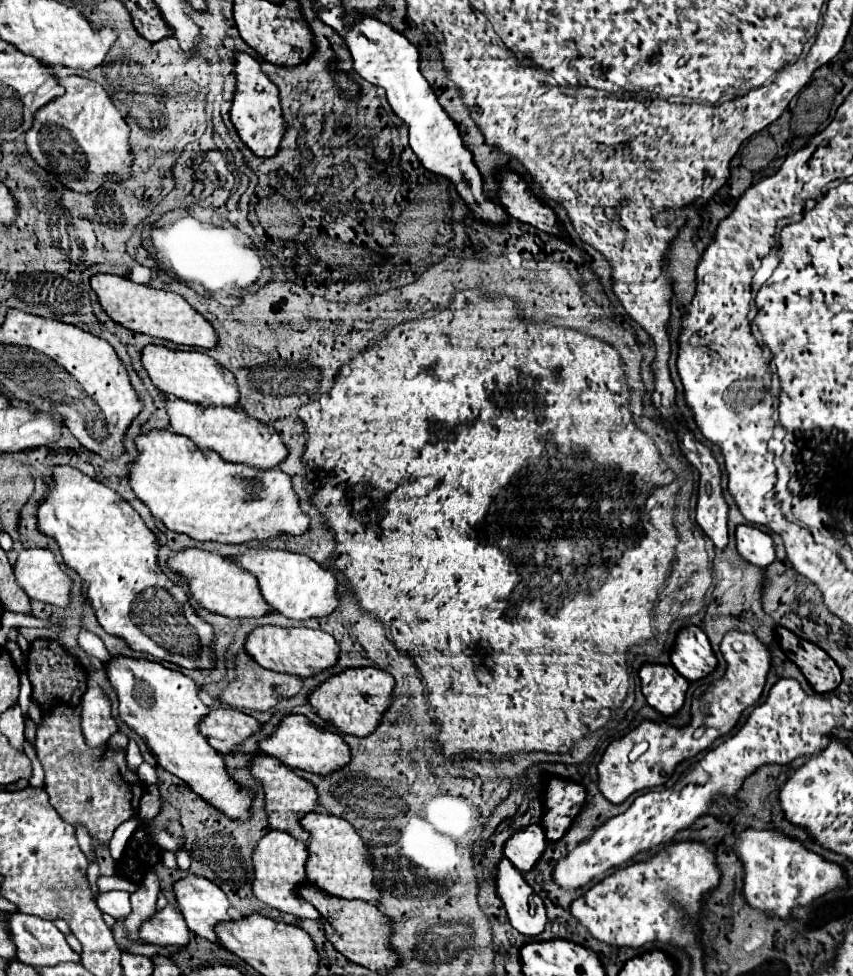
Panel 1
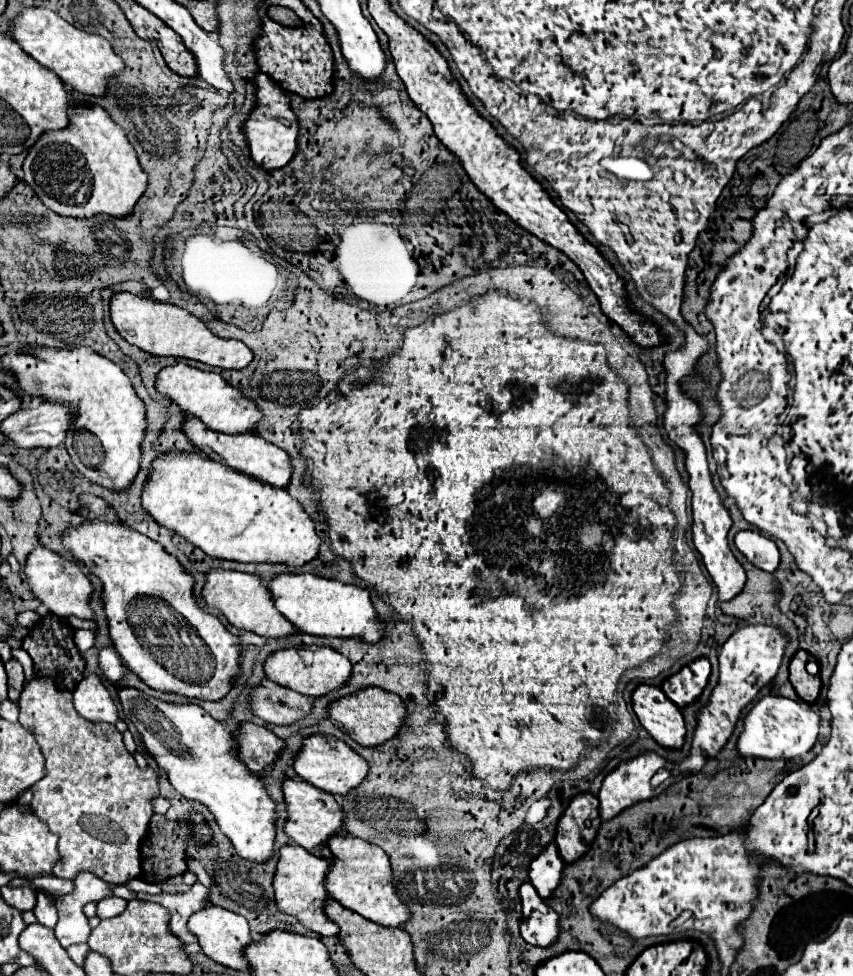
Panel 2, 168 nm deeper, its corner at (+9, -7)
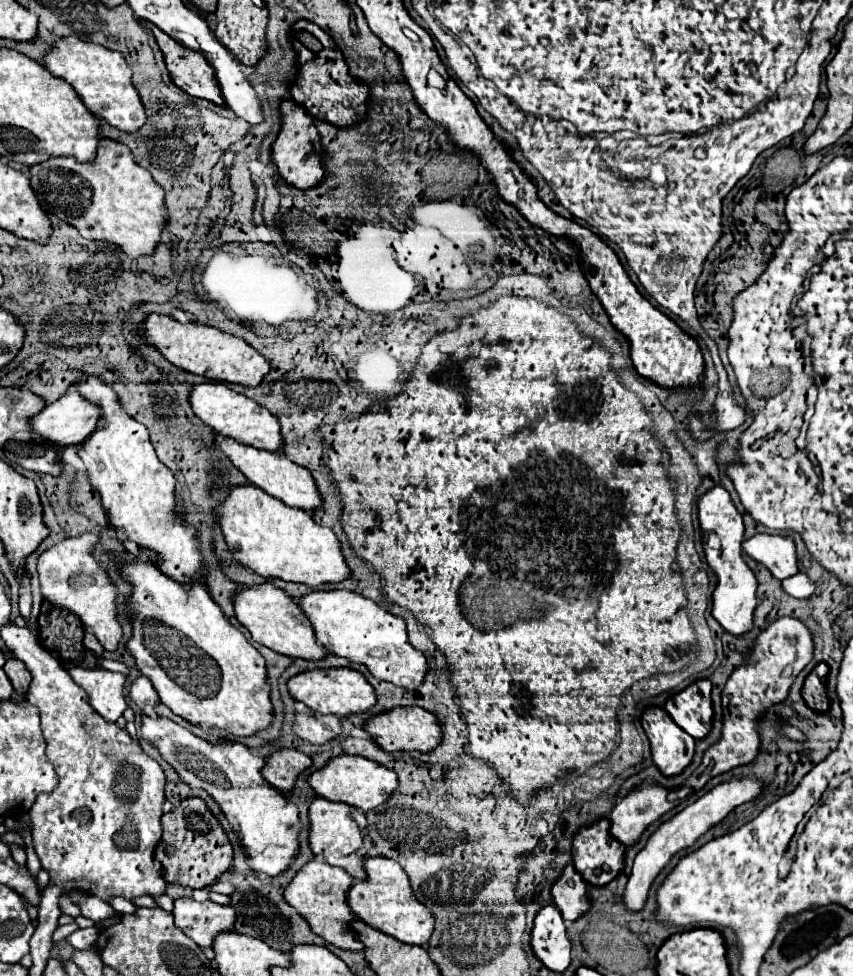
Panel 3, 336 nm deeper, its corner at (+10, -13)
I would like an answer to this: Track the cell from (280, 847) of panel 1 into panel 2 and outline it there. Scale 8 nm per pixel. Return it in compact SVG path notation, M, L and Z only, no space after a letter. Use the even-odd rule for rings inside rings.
M286 844L280 848L280 858L274 870L274 878L272 878L272 886L274 886L274 900L278 904L278 910L284 914L294 916L304 928L314 930L320 936L336 936L338 934L338 926L334 922L330 922L326 918L326 914L322 912L324 908L324 900L328 898L322 880L328 868L328 860L326 858L318 858L310 852L306 852L304 848L298 848L296 844Z

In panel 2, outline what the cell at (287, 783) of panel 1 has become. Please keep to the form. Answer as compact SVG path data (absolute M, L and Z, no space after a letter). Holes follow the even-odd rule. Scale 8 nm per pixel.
M290 778L282 782L282 794L286 804L286 814L288 814L284 824L284 834L294 844L306 848L308 852L314 852L314 856L330 858L330 850L326 850L326 840L328 836L340 832L340 822L342 822L342 812L334 796L304 780L290 780Z

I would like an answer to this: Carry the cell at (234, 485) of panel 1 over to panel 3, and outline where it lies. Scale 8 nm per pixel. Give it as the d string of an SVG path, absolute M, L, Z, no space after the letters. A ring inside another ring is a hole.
M251 484L233 488L229 498L217 508L217 516L227 544L231 546L231 550L235 550L233 554L235 562L251 568L253 572L265 578L281 578L285 582L299 582L317 588L319 584L343 582L351 574L345 556L341 552L341 542L331 528L319 526L309 512L301 508L291 508L285 502L269 496L261 488L255 488Z

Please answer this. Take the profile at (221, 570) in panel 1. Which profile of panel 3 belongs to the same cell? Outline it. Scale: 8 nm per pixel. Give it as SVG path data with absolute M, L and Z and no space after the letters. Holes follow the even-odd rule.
M261 584L239 590L235 598L235 614L237 620L251 632L253 640L283 654L289 658L303 660L323 660L327 656L325 646L321 646L315 638L315 630L301 610L299 602L291 598L287 592L275 588L273 584Z

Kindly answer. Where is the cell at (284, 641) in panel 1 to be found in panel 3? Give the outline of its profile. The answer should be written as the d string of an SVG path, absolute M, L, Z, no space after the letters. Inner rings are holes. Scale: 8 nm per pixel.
M351 668L303 672L303 674L297 674L295 678L291 678L287 686L295 700L303 702L305 706L309 706L321 714L335 714L339 718L365 712L377 704L377 694L375 694L373 686L357 670L351 670Z

